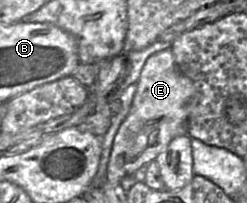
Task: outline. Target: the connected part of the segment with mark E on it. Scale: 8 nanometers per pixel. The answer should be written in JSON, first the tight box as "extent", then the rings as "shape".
{"extent":[105,48,195,184],"shape":[[[171,48],[150,56],[137,81],[129,113],[114,136],[105,182],[120,184],[125,176],[155,161],[175,137],[187,135],[188,114],[195,94],[193,81],[177,70]]]}

